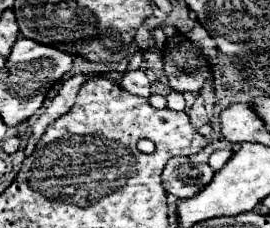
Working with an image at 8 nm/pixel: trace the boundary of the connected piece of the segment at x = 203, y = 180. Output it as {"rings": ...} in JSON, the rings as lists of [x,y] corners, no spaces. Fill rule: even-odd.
{"rings":[[[173,157],[163,169],[163,187],[177,199],[191,199],[211,183],[213,175],[207,163],[191,163],[189,157]]]}

